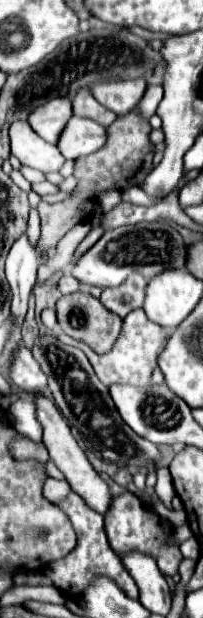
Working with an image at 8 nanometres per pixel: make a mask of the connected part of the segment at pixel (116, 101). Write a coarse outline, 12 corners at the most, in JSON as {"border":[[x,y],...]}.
{"border":[[145,80],[97,82],[89,92],[125,114],[145,94]]}

